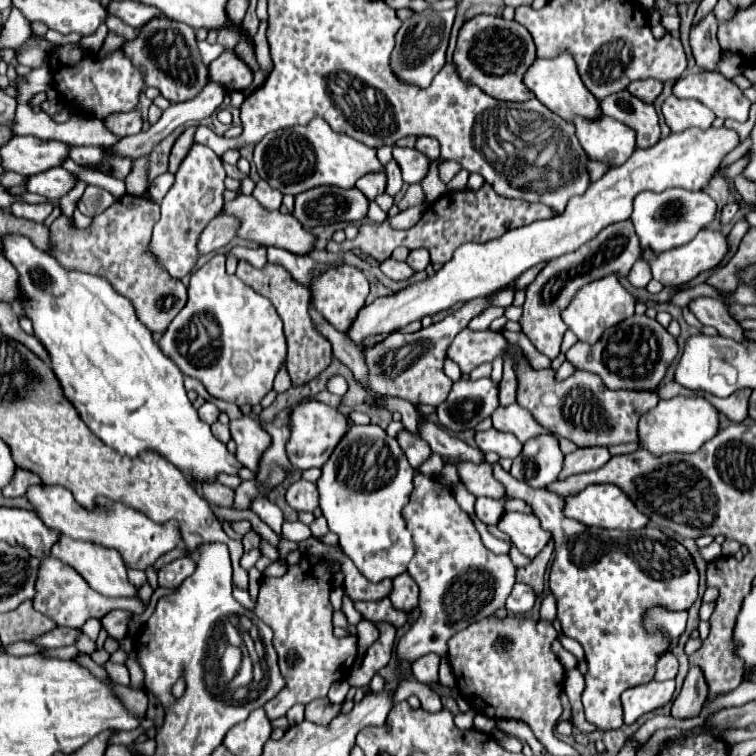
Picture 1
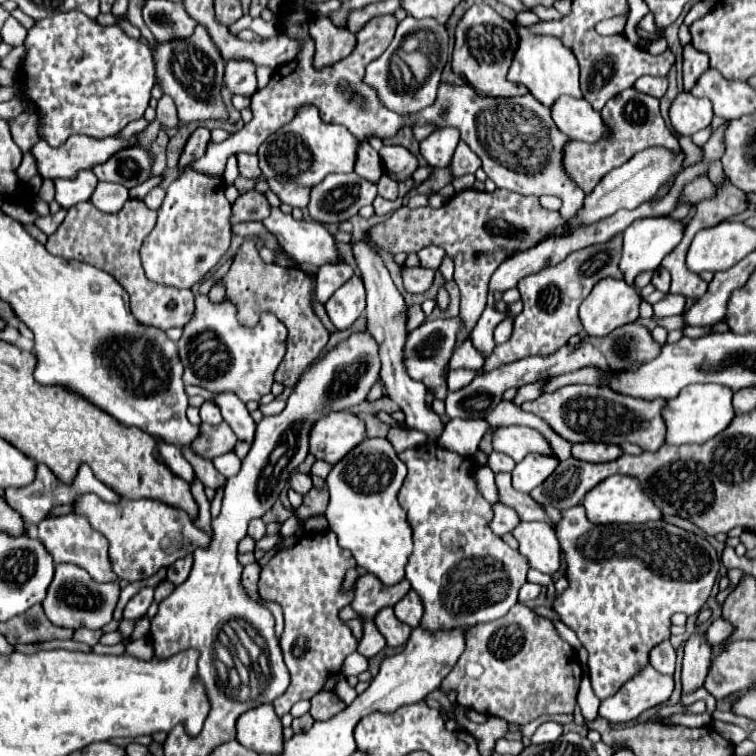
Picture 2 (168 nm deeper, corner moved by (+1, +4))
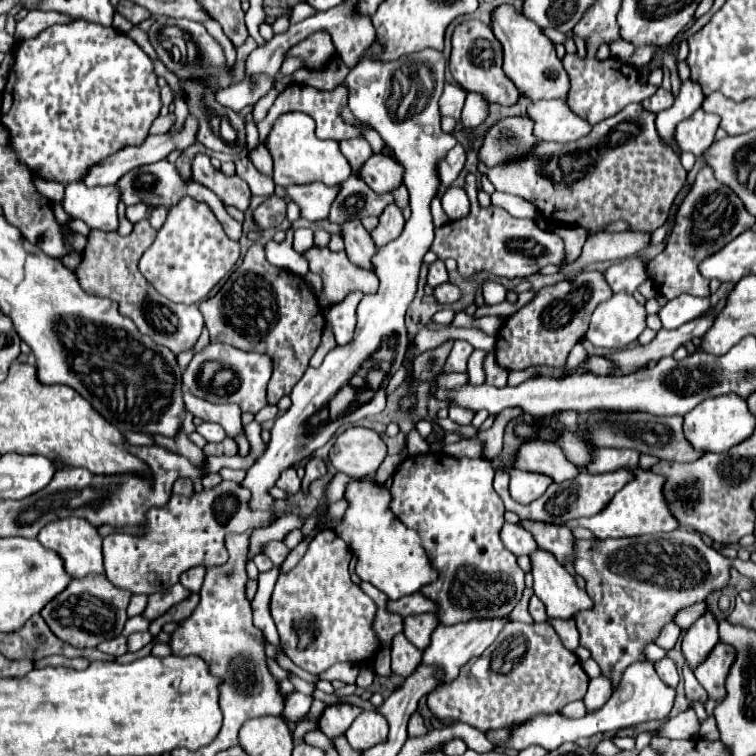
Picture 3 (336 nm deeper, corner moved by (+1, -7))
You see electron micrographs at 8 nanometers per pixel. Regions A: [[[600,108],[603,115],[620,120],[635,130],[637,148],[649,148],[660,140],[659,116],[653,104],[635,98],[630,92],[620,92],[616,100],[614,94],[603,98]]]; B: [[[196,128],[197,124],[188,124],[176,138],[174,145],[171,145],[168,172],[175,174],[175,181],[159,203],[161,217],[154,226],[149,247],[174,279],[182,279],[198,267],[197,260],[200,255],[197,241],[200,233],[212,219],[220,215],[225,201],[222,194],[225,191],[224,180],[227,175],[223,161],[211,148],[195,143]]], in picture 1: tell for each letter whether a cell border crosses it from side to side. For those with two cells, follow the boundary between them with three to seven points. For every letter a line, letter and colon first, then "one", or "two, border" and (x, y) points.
A: one
B: two, border (194, 143), (186, 151), (175, 173)

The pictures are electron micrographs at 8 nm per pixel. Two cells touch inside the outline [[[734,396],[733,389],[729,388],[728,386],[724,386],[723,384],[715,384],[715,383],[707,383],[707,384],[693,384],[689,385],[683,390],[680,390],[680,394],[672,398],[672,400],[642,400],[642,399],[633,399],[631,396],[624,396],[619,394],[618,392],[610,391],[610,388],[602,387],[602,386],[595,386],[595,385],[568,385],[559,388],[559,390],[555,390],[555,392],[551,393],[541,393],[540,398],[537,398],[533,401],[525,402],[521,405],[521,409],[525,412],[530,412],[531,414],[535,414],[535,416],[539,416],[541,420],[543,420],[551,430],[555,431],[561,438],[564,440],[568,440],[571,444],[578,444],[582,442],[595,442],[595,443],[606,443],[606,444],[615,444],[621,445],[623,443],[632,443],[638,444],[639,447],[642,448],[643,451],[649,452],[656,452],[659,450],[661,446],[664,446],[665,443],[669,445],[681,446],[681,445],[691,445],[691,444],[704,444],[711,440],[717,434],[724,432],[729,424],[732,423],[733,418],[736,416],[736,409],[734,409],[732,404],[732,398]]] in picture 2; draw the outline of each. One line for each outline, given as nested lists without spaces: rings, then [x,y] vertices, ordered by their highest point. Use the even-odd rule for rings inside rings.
[[[707,383],[689,385],[680,394],[668,400],[662,416],[666,424],[666,443],[681,446],[704,444],[724,432],[736,416],[732,404],[733,389],[723,384]]]
[[[568,385],[551,393],[541,393],[540,398],[525,402],[521,409],[539,416],[551,430],[555,431],[561,438],[568,440],[571,444],[582,442],[595,442],[621,445],[623,443],[638,444],[643,451],[656,452],[666,443],[666,424],[662,411],[667,401],[662,399],[642,400],[624,396],[618,392],[610,391],[610,388],[595,385]]]

